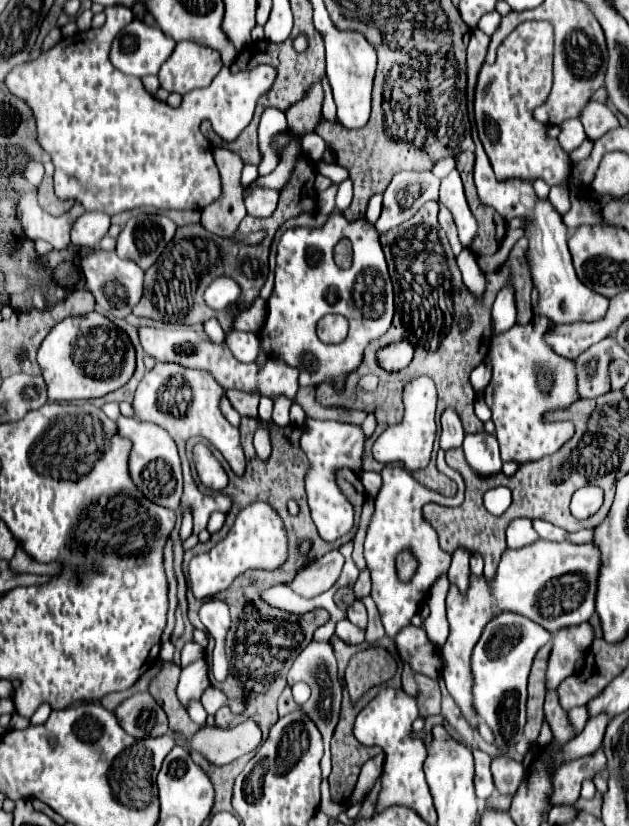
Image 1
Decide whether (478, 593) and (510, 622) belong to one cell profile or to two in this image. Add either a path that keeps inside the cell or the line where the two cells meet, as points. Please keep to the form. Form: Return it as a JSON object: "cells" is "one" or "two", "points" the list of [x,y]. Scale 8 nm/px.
{"cells":"two","points":[[474,693],[474,677],[471,669],[473,649],[479,642],[484,628],[495,615],[505,611],[520,613],[554,634]]}

